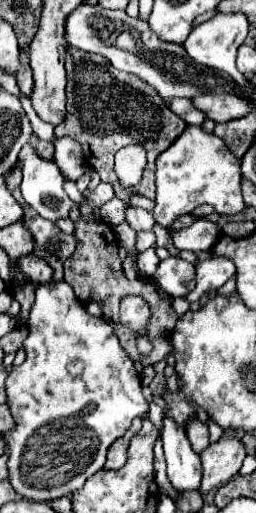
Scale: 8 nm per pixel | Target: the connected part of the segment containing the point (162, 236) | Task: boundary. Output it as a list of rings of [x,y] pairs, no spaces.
[[[153,227],[153,233],[157,235],[157,247],[165,247],[171,255],[179,255],[179,251],[173,247],[173,241],[169,239],[169,231],[165,231],[165,229],[161,229],[161,227]]]

